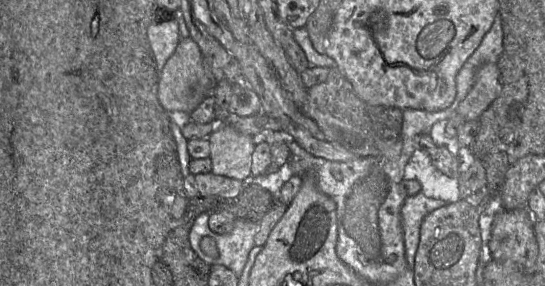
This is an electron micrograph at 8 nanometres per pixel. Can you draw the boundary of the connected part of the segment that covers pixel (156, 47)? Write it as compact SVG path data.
M162 18L162 24L151 24L148 28L148 41L158 71L161 71L173 55L182 39L176 19Z

